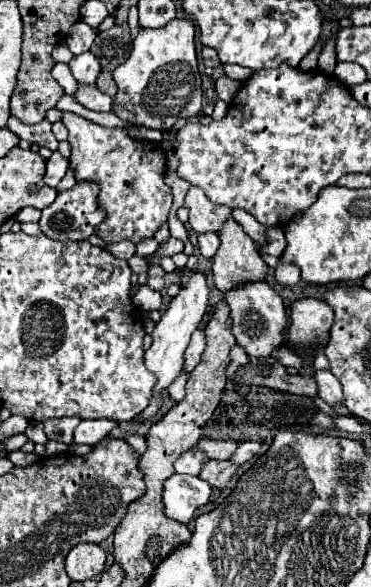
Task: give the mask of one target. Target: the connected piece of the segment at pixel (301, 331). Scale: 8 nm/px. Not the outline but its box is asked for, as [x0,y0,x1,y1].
[288,298,334,370]

